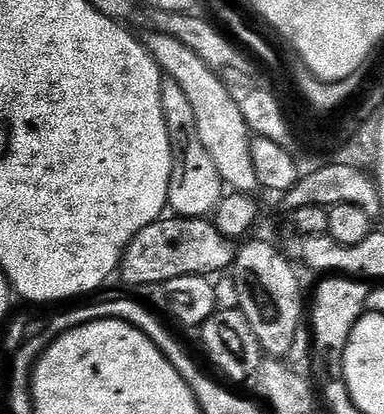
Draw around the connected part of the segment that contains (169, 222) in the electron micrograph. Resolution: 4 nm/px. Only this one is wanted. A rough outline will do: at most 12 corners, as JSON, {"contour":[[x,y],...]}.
{"contour":[[212,220],[153,221],[119,275],[159,287],[234,266],[238,246]]}

